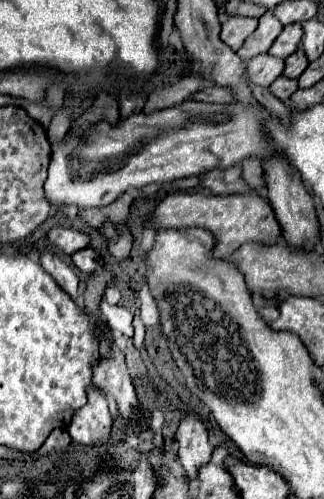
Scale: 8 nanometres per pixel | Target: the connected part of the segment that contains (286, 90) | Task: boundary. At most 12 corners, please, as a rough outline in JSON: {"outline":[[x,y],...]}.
{"outline":[[278,77],[270,91],[286,103],[298,89],[298,79]]}

